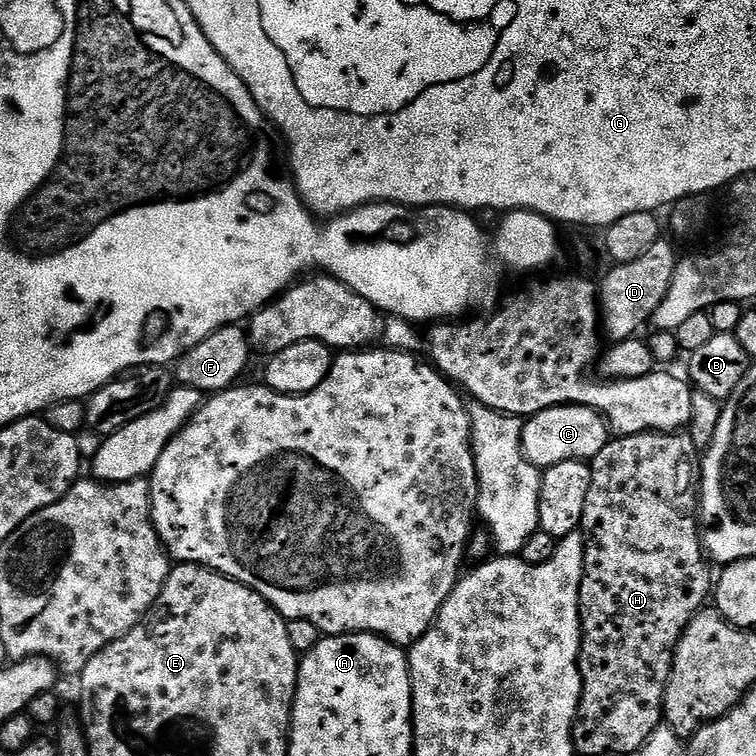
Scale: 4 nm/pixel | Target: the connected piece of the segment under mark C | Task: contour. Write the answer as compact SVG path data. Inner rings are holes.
M559 404L524 420L522 450L535 468L558 466L563 460L590 462L610 439L608 421L600 413L581 404Z

